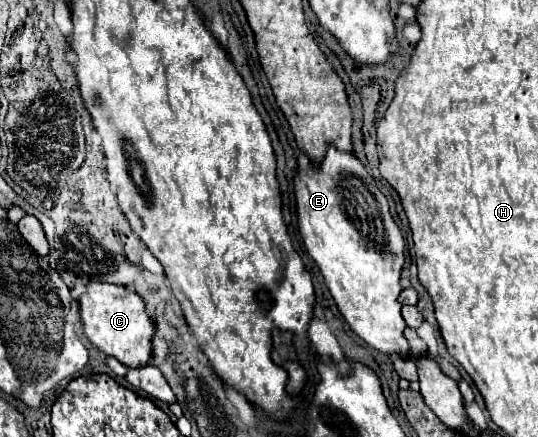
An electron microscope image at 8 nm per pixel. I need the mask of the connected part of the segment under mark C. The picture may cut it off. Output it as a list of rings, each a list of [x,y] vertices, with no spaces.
[[[89,284],[87,292],[79,298],[79,314],[83,322],[83,334],[97,350],[117,358],[129,368],[143,366],[151,358],[153,326],[145,314],[143,300],[135,292],[115,284]]]

